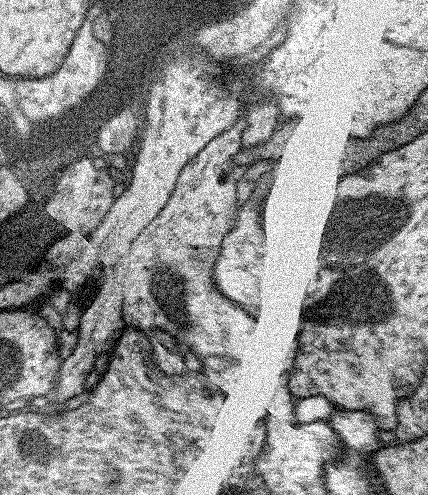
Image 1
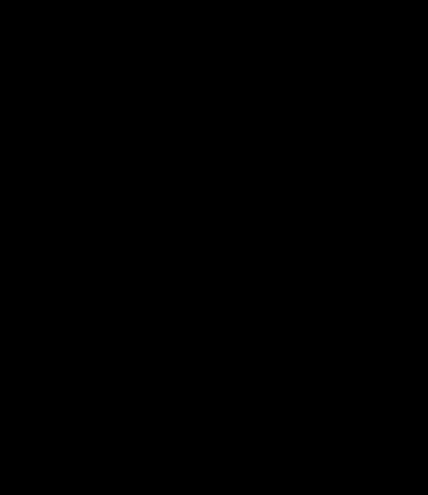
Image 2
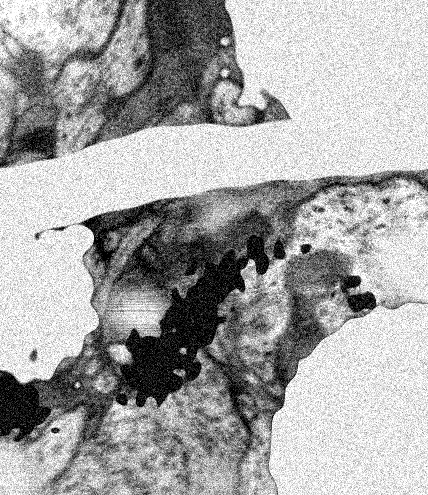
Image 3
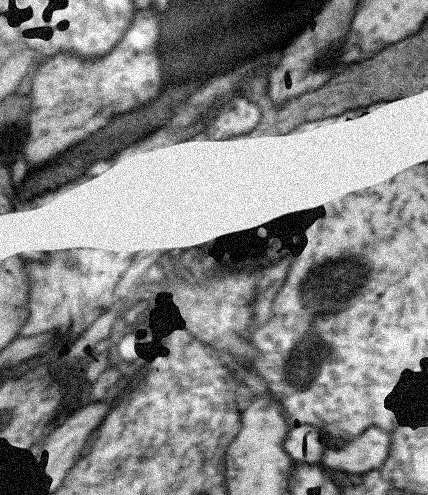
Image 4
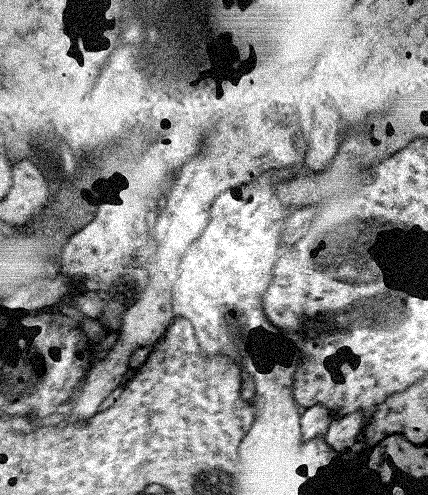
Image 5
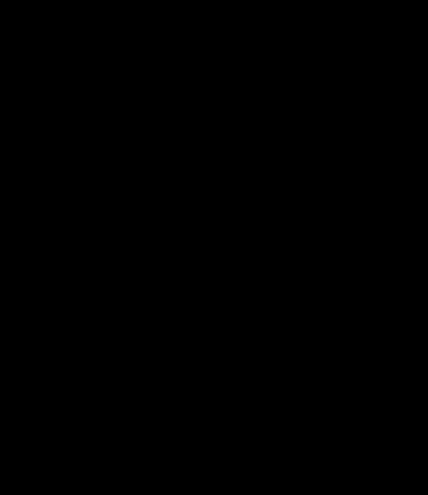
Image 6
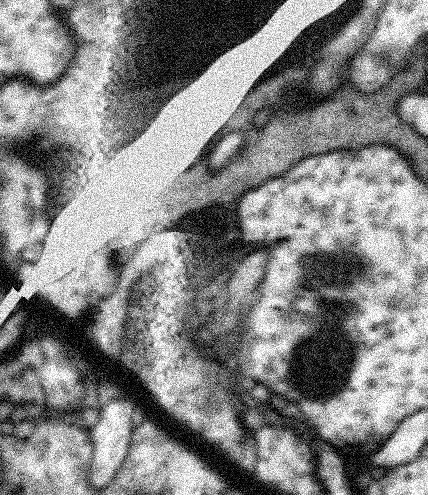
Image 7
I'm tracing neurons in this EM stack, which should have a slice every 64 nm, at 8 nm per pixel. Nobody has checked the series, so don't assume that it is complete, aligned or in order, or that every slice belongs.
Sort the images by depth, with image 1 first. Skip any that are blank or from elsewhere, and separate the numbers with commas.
1, 5, 4, 3, 7

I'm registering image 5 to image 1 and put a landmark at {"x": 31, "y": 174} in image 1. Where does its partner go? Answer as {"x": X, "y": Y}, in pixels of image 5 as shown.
{"x": 73, "y": 192}

